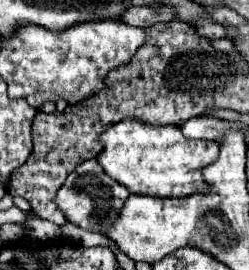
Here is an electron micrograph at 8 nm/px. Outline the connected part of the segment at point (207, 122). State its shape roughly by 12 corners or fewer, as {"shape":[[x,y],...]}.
{"shape":[[191,117],[179,125],[189,139],[215,139],[227,121]]}

